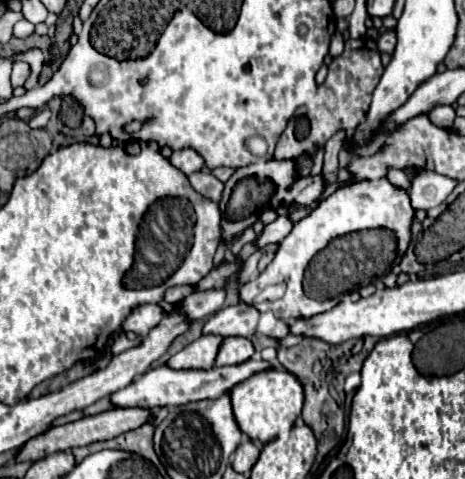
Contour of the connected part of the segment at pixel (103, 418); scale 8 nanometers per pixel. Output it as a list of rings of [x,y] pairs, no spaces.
[[[112,409],[112,411],[104,411],[104,413],[98,413],[98,415],[92,415],[92,417],[82,417],[74,423],[66,423],[66,425],[58,425],[58,427],[50,427],[48,431],[28,439],[20,451],[16,453],[16,463],[22,463],[22,461],[38,461],[38,459],[44,459],[48,457],[50,453],[56,453],[56,451],[68,451],[72,447],[80,447],[80,445],[88,445],[88,443],[94,443],[94,441],[104,441],[104,439],[112,439],[112,437],[118,437],[126,431],[132,431],[132,429],[138,429],[140,425],[144,425],[146,421],[150,421],[152,413],[146,411],[146,409]]]

